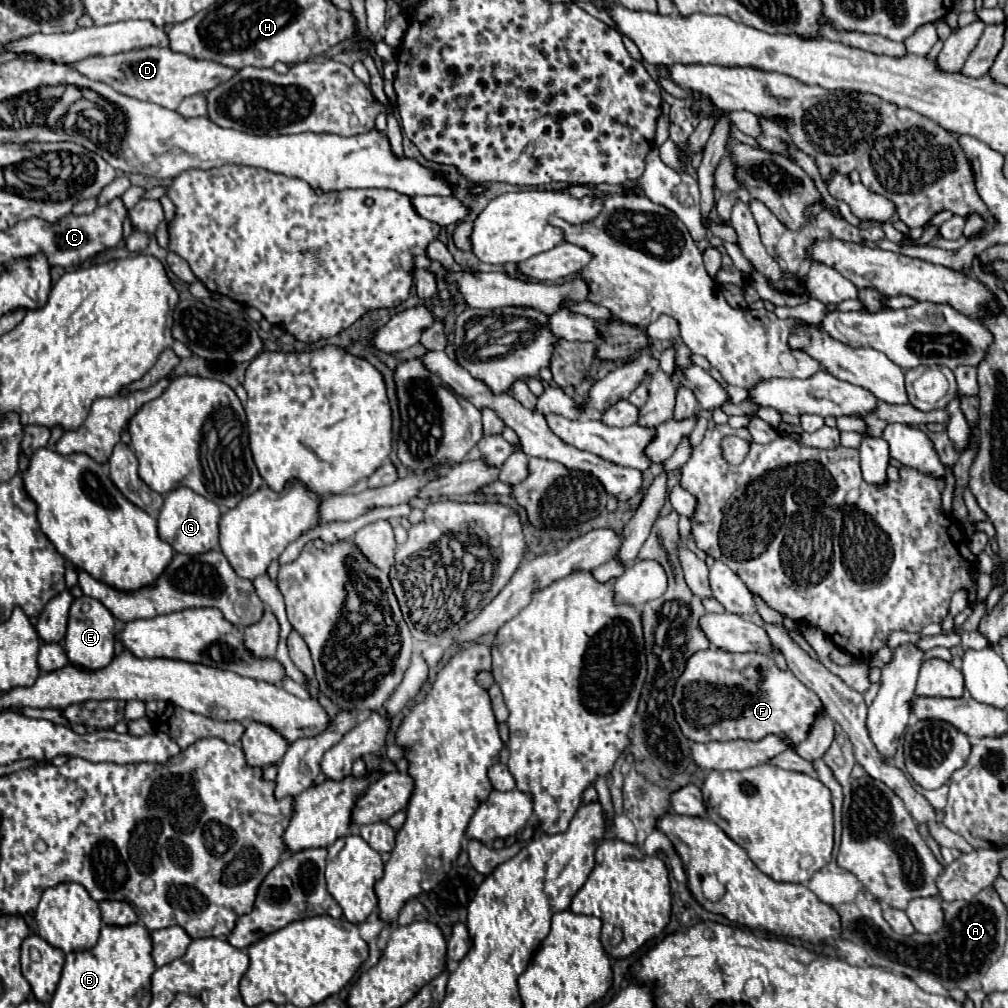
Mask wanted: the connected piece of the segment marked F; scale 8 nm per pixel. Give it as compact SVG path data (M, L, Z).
M725 649L697 651L687 659L685 671L675 683L671 705L683 735L691 741L761 741L767 735L777 735L793 749L809 737L813 721L823 711L823 701L817 693L807 689L791 669L779 669L773 657L765 653L731 653Z

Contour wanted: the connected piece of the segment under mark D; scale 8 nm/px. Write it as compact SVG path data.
M135 49L129 53L117 53L113 57L89 57L89 61L77 61L77 65L71 67L87 75L89 79L111 85L123 95L155 103L165 109L177 109L177 105L185 97L205 93L213 89L213 85L227 81L235 73L225 65L217 65L213 61L197 61L185 57L183 53L173 53L171 49Z

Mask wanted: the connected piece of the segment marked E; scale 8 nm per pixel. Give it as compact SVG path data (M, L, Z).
M91 597L75 599L69 611L69 625L65 635L65 653L69 657L69 663L83 667L87 671L105 669L115 657L113 653L115 629L117 629L117 619L97 599L91 599Z

